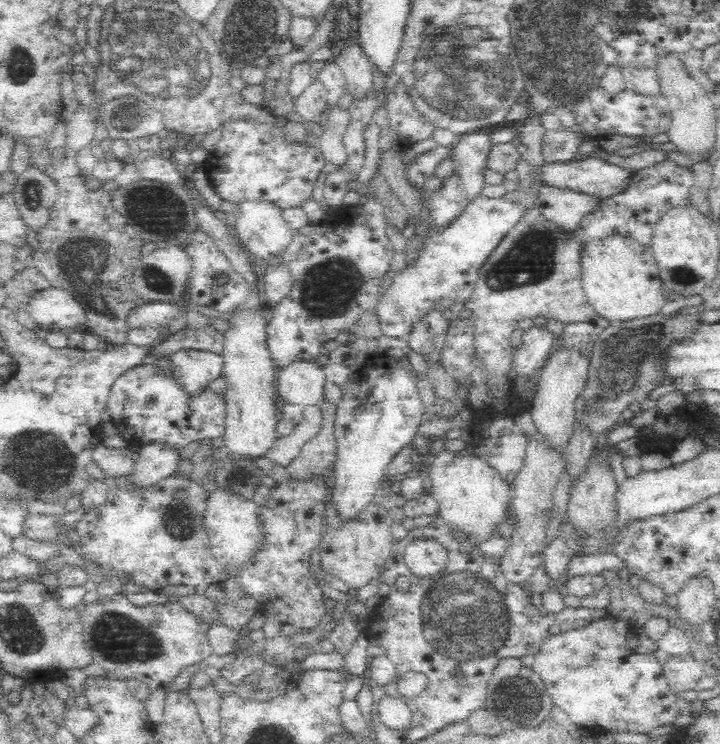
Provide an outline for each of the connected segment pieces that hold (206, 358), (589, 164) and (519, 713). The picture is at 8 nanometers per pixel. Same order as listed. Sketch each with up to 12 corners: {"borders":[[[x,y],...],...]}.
{"borders":[[[180,349],[166,375],[190,398],[223,376],[221,354]],[[599,158],[547,163],[550,185],[604,199],[628,192],[628,170]],[[519,657],[500,660],[484,708],[522,728],[550,716],[539,675]]]}

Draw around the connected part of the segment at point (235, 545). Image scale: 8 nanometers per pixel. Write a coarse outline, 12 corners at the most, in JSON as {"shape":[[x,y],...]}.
{"shape":[[208,494],[202,524],[220,567],[226,600],[241,596],[233,573],[260,540],[258,505]]}

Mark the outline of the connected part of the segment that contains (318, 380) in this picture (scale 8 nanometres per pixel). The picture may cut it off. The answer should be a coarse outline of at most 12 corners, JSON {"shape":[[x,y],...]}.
{"shape":[[298,360],[277,369],[273,390],[284,404],[319,405],[323,366]]}

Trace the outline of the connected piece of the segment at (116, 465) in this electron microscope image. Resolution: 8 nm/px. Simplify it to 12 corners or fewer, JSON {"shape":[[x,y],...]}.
{"shape":[[102,444],[91,460],[106,477],[128,477],[135,465],[128,450]]}

